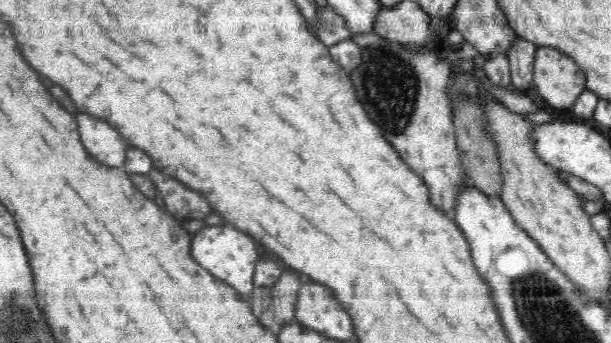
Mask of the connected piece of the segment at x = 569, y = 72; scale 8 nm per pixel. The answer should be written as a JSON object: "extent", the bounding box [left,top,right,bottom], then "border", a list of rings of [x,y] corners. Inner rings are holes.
{"extent":[533,47,587,107],"border":[[[537,47],[534,56],[533,84],[551,106],[571,107],[587,90],[586,77],[573,58],[552,47]]]}

